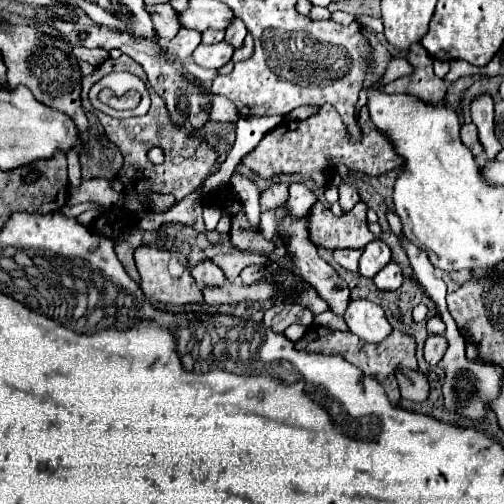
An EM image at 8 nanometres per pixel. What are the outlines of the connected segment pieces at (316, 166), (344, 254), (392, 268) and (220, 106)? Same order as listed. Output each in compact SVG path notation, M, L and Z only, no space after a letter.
M325 103L325 105L321 105L319 113L311 115L303 121L291 121L291 123L277 125L273 131L269 131L259 141L259 145L253 151L249 151L241 159L241 165L251 169L261 179L271 179L281 173L303 175L303 177L311 179L313 183L317 183L317 187L327 187L327 183L329 183L327 175L335 169L335 165L345 165L347 169L361 171L371 177L379 177L379 175L403 165L403 159L401 159L401 155L395 153L395 147L389 141L389 137L379 133L374 127L366 106L363 107L363 114L359 117L359 125L364 131L363 141L351 145L347 141L345 125L343 125L339 113Z
M337 249L337 251L333 251L333 257L347 271L357 271L359 269L361 251L355 251L355 249Z
M389 263L387 267L383 267L375 277L373 277L375 285L379 289L385 289L385 291L393 291L393 289L399 289L401 283L403 283L403 273L401 273L401 267L397 263Z
M187 77L187 79L201 89L203 97L211 99L211 109L209 109L209 119L211 119L211 121L231 121L231 123L237 123L239 115L237 115L237 109L233 107L231 101L227 101L227 99L221 97L221 95L211 93L201 79L193 79L193 77Z

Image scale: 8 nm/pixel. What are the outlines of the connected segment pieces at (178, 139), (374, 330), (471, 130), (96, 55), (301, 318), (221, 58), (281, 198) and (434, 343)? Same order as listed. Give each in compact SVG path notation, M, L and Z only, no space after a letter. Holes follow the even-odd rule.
M151 91L151 109L145 117L131 117L131 119L113 119L109 115L103 115L95 111L109 141L115 143L125 157L125 165L121 167L117 179L125 185L125 191L129 195L139 195L147 191L159 191L159 193L171 193L177 201L181 201L185 195L193 193L211 171L217 171L215 159L217 153L213 147L205 141L199 141L193 137L191 131L181 129L171 123L163 99ZM151 147L163 147L165 149L165 163L163 165L151 165L147 159L147 151Z
M365 299L351 301L343 319L349 331L365 339L367 343L381 343L383 339L387 339L389 331L393 331L383 309Z
M473 123L461 127L461 141L463 141L463 145L465 145L475 157L481 157L481 153L483 153L483 145L479 143L477 127L475 127Z
M73 47L73 55L77 55L77 59L87 61L95 67L101 65L109 57L109 53L105 49L85 49L85 47Z
M279 301L271 309L267 309L263 317L263 325L271 327L275 333L283 333L293 323L301 323L309 327L313 323L313 313L303 305Z
M225 41L217 43L217 45L199 45L193 53L193 61L199 67L207 67L207 69L219 69L225 63L229 63L233 55L233 47L227 45Z
M279 183L279 185L273 185L269 187L263 195L261 195L261 211L265 209L271 209L271 207L279 207L287 201L287 185L285 183Z
M429 335L427 341L425 341L425 349L423 351L425 351L425 361L429 365L437 365L443 359L445 351L447 351L445 337L443 335Z

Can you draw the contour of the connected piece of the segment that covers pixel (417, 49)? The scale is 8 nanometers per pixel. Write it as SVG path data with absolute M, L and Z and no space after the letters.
M415 43L409 49L407 59L415 67L415 73L388 83L382 88L383 91L387 93L404 91L404 93L413 95L429 105L437 105L439 101L443 101L447 87L445 87L445 81L433 73L433 57L419 43Z

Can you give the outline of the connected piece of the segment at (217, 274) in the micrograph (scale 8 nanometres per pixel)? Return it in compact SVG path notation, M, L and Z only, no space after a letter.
M209 259L203 261L203 263L199 263L199 265L191 271L191 275L193 275L193 279L197 281L197 285L199 285L201 289L205 289L205 287L221 287L221 285L225 283L223 271L221 271L217 265L213 265Z

